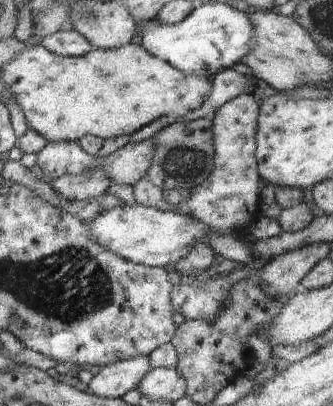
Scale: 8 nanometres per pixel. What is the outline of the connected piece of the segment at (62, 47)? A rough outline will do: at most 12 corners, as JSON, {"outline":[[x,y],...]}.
{"outline":[[72,28],[46,36],[42,46],[67,57],[83,57],[95,49]]}

